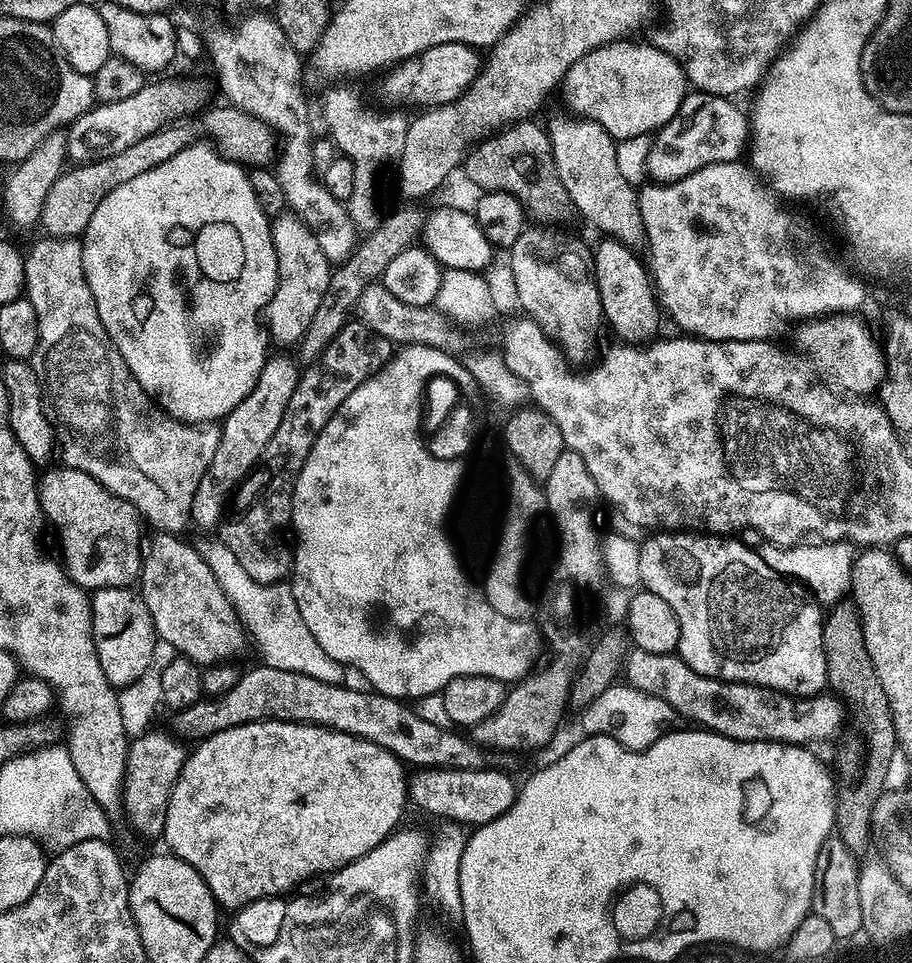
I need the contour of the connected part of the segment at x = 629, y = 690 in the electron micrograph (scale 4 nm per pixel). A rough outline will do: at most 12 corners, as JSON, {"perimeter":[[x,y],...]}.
{"perimeter":[[617,682],[579,716],[584,736],[640,752],[673,731],[665,700]]}

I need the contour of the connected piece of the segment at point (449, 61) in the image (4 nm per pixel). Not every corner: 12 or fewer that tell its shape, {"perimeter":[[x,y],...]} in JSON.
{"perimeter":[[443,44],[387,73],[392,104],[427,110],[454,102],[474,82],[482,56]]}

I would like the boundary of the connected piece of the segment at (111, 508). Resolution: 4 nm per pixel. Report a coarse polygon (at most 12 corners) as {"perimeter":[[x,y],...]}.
{"perimeter":[[67,466],[39,477],[85,590],[135,585],[140,511]]}

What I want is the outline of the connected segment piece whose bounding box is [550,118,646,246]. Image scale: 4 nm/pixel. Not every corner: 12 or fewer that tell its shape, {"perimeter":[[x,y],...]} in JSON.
{"perimeter":[[598,122],[550,127],[571,207],[605,237],[643,245],[637,189]]}

